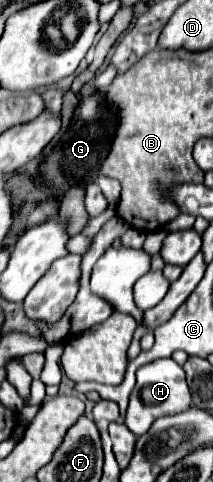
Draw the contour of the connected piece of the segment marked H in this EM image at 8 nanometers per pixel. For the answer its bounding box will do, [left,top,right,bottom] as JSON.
[125,358,191,436]

